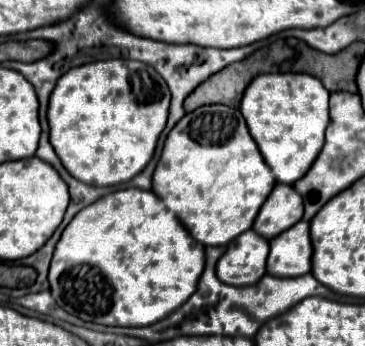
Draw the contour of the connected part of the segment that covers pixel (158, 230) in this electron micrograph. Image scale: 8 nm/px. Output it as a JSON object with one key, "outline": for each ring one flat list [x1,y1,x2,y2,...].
{"outline":[[120,189,100,197,82,209,62,231,50,265,50,293,70,315,82,321,118,327,146,327,178,309,198,285,204,271,204,245,194,241,176,215,164,209,162,201,144,189]]}

